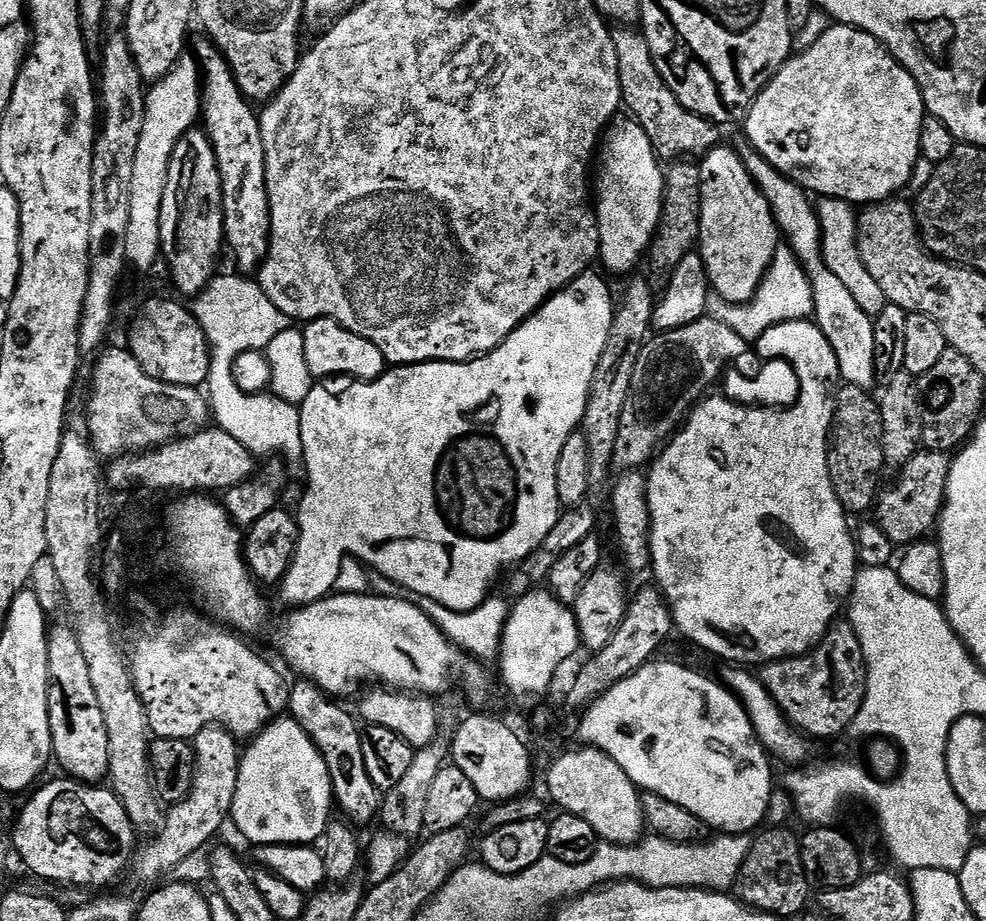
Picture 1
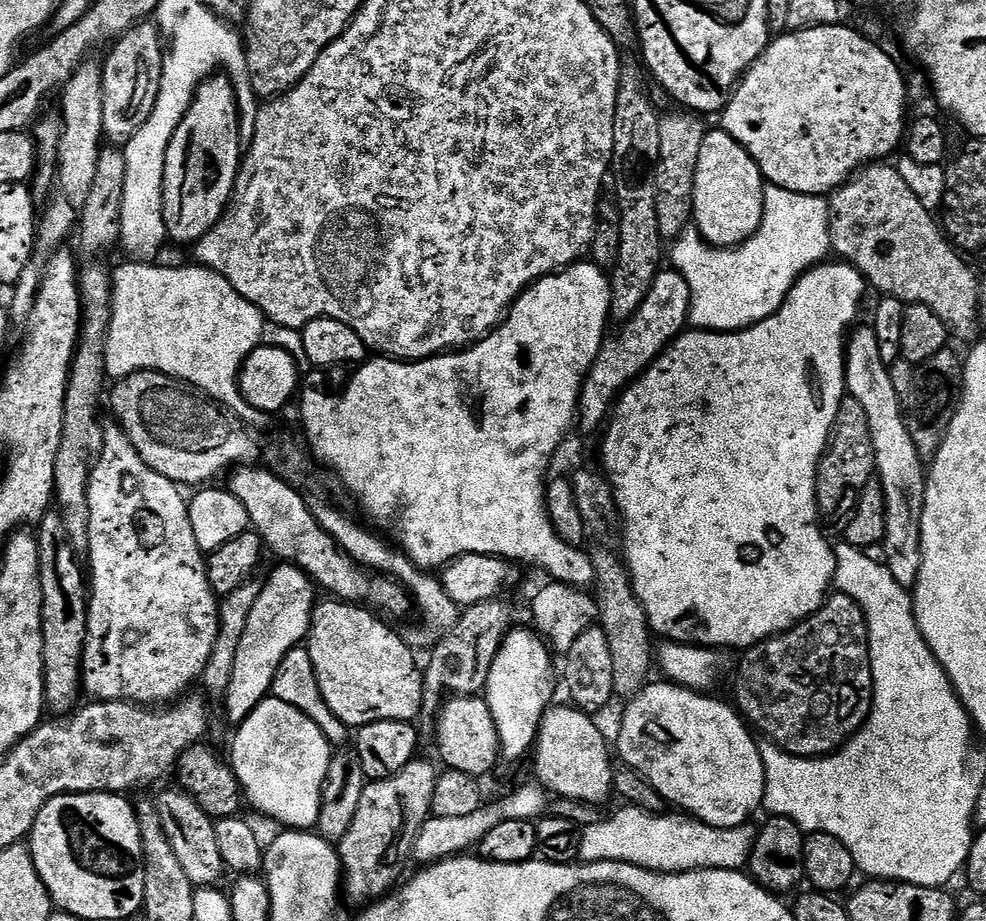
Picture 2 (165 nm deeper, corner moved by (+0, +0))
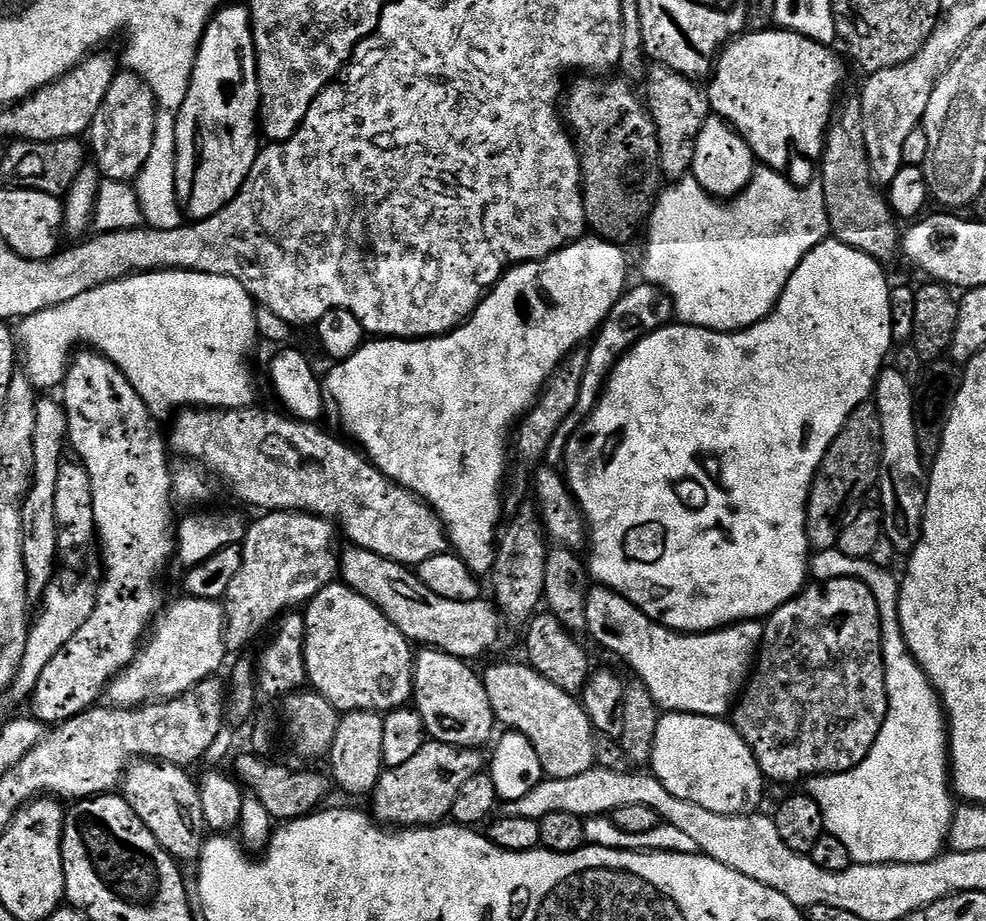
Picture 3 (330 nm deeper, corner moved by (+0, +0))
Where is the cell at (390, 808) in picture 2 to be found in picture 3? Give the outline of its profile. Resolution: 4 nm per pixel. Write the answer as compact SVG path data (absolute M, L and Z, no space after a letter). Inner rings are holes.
M426 742L410 762L385 768L371 793L370 812L381 825L393 829L427 828L447 821L452 814L458 789L485 767L486 760L475 748L455 748L452 744Z

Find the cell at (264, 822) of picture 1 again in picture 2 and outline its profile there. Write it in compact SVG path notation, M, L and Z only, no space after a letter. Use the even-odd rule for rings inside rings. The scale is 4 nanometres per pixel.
M269 698L263 700L250 715L243 720L239 726L235 729L236 737L232 740L232 758L230 757L230 765L232 767L233 774L236 775L240 788L243 792L243 799L248 804L252 803L252 808L256 812L261 812L264 816L269 816L272 820L277 820L278 823L284 824L285 829L288 830L312 830L317 827L317 820L319 818L320 802L323 798L324 783L327 781L328 768L331 766L331 760L334 755L334 748L329 740L324 736L322 730L307 717L302 710L298 710L294 705L288 705L284 701L280 701L277 698Z

